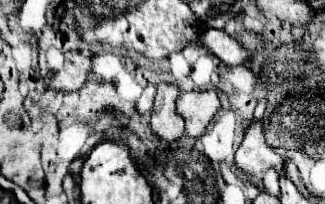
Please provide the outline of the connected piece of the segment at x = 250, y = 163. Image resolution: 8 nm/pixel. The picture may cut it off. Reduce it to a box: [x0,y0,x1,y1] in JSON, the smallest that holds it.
[236,118,284,184]

